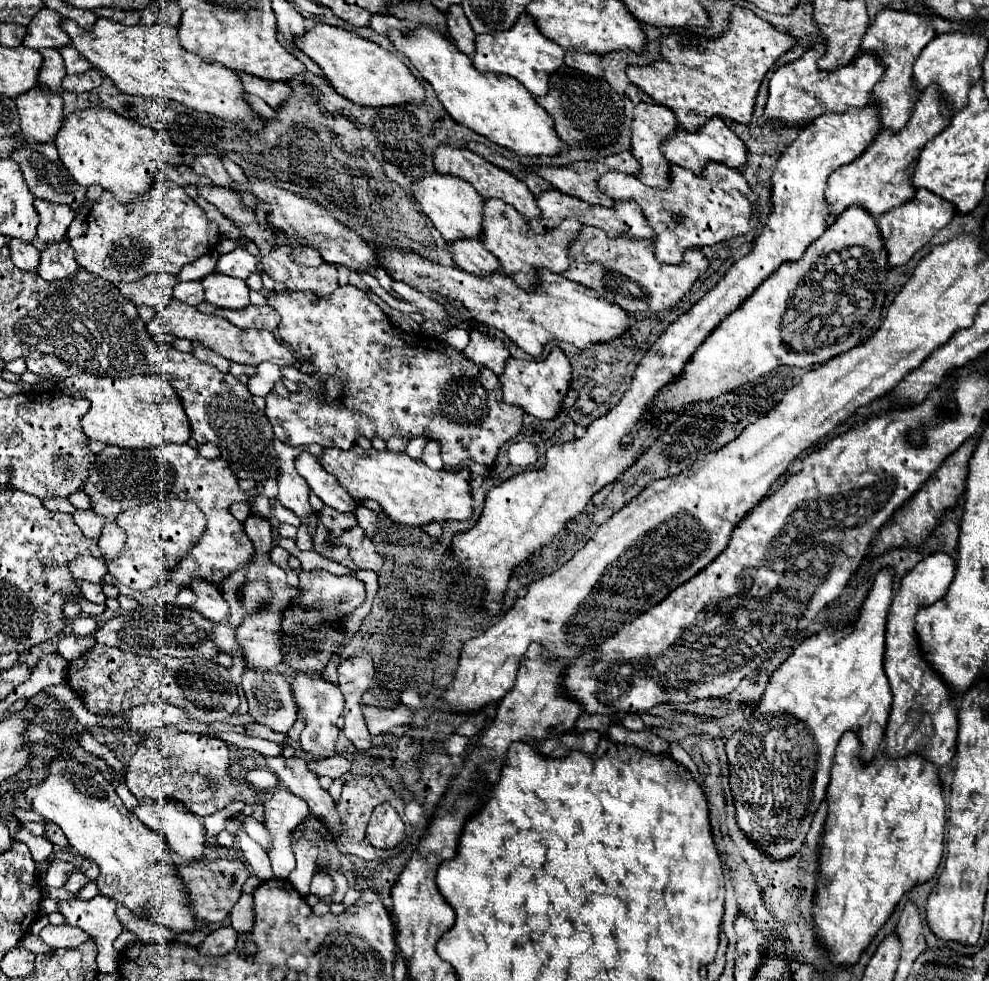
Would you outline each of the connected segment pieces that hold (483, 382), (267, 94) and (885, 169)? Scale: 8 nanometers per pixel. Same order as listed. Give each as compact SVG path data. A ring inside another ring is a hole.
M351 284L337 286L329 296L285 290L267 298L267 302L281 314L281 324L277 326L281 338L313 364L315 370L309 376L319 384L319 392L311 392L303 384L299 384L299 392L289 392L283 384L275 384L265 396L265 416L273 424L275 436L281 442L289 446L321 444L323 448L339 446L349 450L355 446L355 438L359 436L383 440L389 440L391 436L407 440L413 436L425 436L441 444L443 464L455 468L467 458L491 466L499 448L519 434L523 410L503 402L499 378L487 366L471 364L461 350L451 348L443 340L403 332L367 298L363 290Z
M237 72L237 76L241 78L241 84L247 92L263 98L271 108L279 108L281 102L289 96L289 88L285 82L273 82L273 80L257 78L257 76L245 74L245 72Z
M929 88L929 92L923 92L921 100L917 100L909 122L905 124L905 128L901 128L899 134L881 132L857 160L853 160L847 166L841 166L829 176L827 190L825 190L829 214L837 218L851 204L859 204L873 218L879 218L891 208L899 208L901 204L913 200L915 188L913 184L909 184L909 176L915 168L917 156L921 154L927 142L931 142L937 134L945 130L947 124L949 120L945 120L945 116L941 116L941 108L937 108L937 92Z

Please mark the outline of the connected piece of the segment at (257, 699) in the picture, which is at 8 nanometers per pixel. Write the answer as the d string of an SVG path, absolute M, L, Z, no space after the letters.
M245 668L241 686L249 702L249 714L255 722L287 734L297 720L297 706L285 678L277 672L249 672L249 668Z

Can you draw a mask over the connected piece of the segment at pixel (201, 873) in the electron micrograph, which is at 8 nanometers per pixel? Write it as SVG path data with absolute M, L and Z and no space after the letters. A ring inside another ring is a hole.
M217 858L211 862L205 860L193 860L193 862L181 862L175 864L175 872L181 878L187 896L189 896L189 908L193 910L193 914L205 922L223 922L233 904L239 900L241 896L241 888L245 884L245 880L251 876L249 868L245 862L241 860L227 860L227 858Z

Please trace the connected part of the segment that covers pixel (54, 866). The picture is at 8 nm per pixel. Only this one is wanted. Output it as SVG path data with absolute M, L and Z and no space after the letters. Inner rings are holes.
M53 860L49 864L49 870L45 874L45 884L53 886L53 888L61 888L67 880L67 874L73 872L75 866L71 862L61 862L61 860Z

